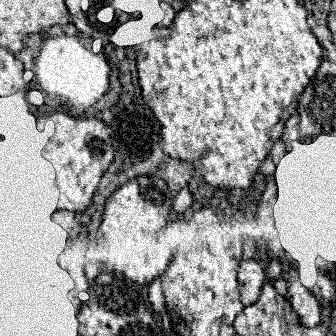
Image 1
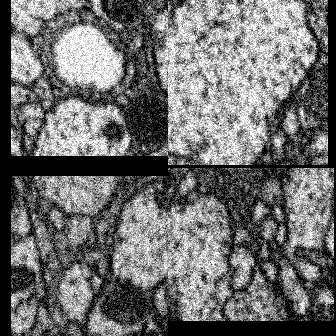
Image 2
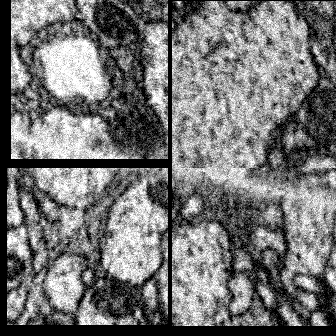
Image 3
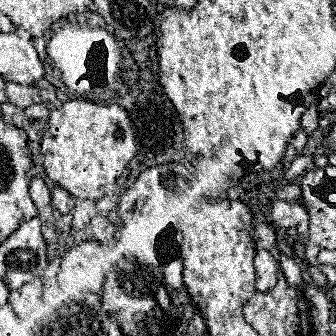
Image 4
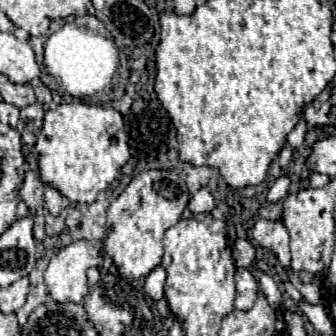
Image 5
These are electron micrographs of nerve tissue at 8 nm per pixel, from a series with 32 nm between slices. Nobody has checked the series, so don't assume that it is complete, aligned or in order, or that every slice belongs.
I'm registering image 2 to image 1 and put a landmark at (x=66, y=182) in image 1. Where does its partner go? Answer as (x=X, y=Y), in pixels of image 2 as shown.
(x=83, y=189)

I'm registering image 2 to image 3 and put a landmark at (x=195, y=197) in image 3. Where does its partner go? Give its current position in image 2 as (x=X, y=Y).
(x=191, y=175)

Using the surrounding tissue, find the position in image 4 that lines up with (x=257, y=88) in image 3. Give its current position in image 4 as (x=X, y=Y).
(x=283, y=64)

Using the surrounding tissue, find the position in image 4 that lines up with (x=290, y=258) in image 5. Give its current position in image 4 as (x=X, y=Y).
(x=309, y=238)

